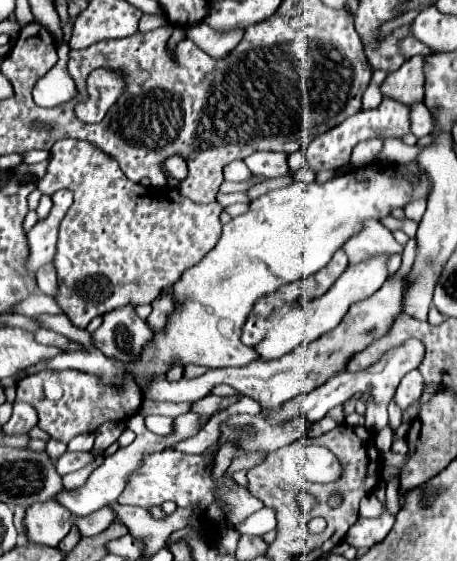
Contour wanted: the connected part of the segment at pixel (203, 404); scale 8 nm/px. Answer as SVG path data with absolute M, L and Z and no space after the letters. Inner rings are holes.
M209 395L207 399L193 403L189 411L197 413L197 415L213 415L219 407L229 407L237 399L239 399L239 395L237 397L229 397L229 399L223 399L223 397L217 397L217 395Z

